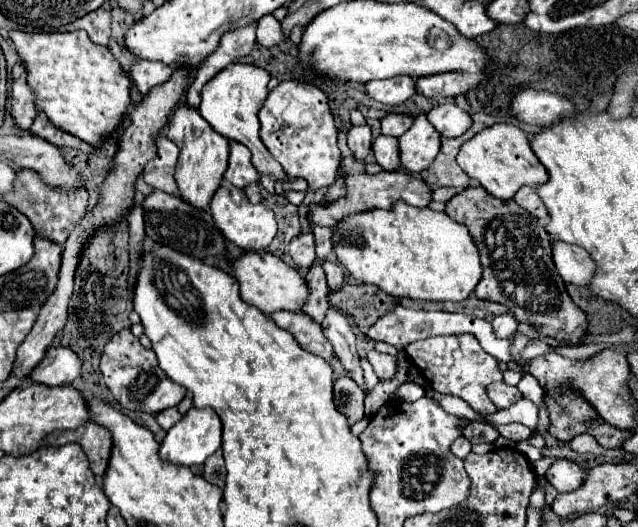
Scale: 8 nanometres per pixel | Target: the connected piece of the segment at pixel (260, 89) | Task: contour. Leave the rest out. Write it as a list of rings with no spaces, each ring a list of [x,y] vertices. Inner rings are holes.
[[[228,64],[228,68],[222,68],[212,80],[204,84],[200,92],[202,102],[200,102],[198,112],[218,134],[222,134],[228,140],[236,140],[248,146],[248,150],[252,152],[252,166],[258,170],[258,174],[266,174],[274,182],[282,182],[288,178],[288,174],[284,172],[284,168],[280,168],[276,160],[272,160],[270,152],[264,148],[258,136],[258,130],[260,130],[258,112],[268,96],[268,90],[266,90],[268,80],[270,80],[270,74],[258,66]]]

